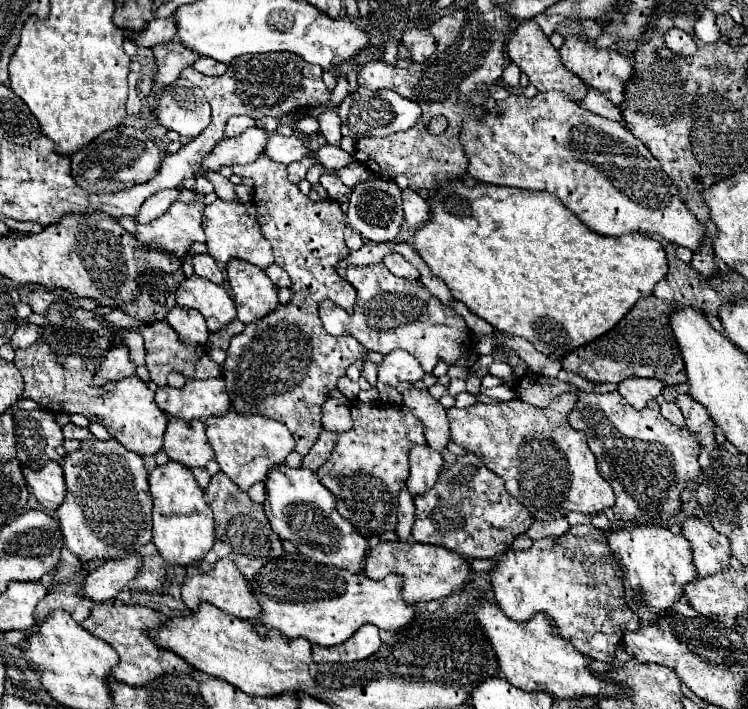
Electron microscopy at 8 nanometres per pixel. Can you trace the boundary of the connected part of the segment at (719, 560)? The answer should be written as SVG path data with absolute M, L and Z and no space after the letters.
M686 518L680 530L692 544L694 566L702 576L730 566L732 554L728 548L728 540L712 526L704 524L698 518Z

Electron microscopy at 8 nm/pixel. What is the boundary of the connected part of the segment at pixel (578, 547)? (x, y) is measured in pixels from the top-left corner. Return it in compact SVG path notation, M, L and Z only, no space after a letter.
M576 524L562 536L534 540L528 550L508 550L496 558L494 568L488 572L490 584L494 592L496 604L504 610L504 614L516 622L528 620L536 612L544 612L554 620L554 626L560 638L568 640L576 650L584 656L598 660L598 662L612 662L614 652L622 640L626 630L636 630L640 626L638 616L628 608L624 600L624 578L622 568L616 562L606 534L592 524Z

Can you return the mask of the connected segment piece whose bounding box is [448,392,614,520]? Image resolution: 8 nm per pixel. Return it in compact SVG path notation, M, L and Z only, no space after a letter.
M566 392L556 396L546 408L530 406L518 398L498 404L476 402L464 410L450 408L452 440L464 450L480 454L482 462L504 478L506 490L528 508L532 518L556 520L570 510L598 514L606 506L614 506L614 492L598 472L586 434L568 424L568 414L576 400L576 394Z

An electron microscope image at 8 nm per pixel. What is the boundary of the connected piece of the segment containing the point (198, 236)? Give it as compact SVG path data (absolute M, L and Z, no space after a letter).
M174 202L160 218L138 224L134 236L144 246L158 246L182 258L192 242L206 242L204 208L200 202Z

